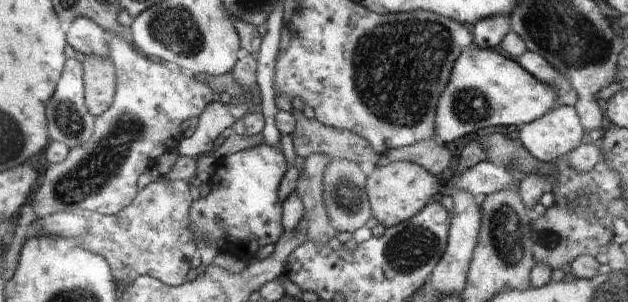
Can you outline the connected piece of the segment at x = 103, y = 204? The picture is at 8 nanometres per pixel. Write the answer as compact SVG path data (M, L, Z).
M106 32L106 39L110 60L117 66L117 97L112 107L95 117L92 135L84 143L70 148L68 155L60 163L47 167L39 183L40 187L35 191L34 199L31 201L38 218L74 211L117 215L134 201L139 192L136 188L138 177L146 169L152 168L162 153L177 149L183 138L180 128L182 122L190 117L199 117L204 108L217 98L207 83L180 69L166 67L158 61L136 53L134 47L120 36Z

